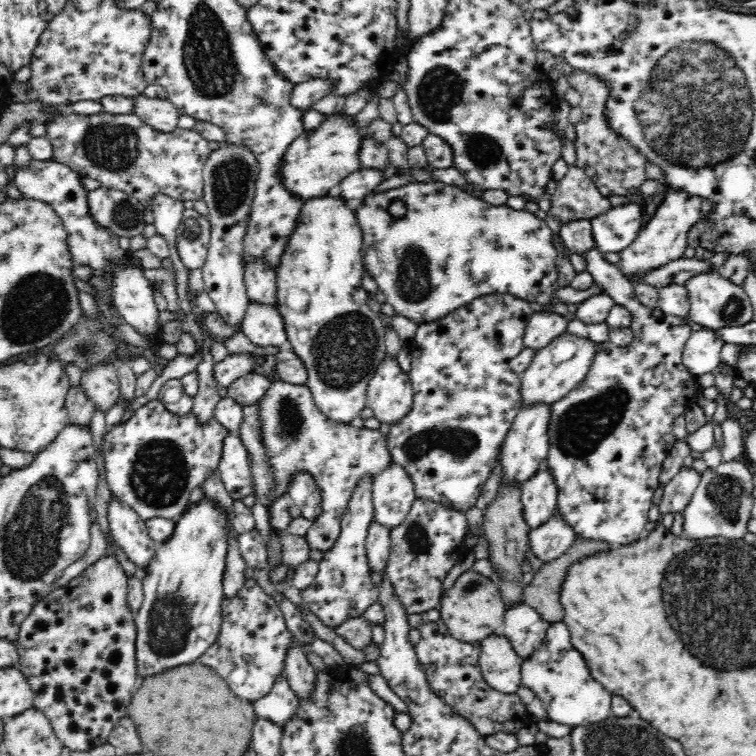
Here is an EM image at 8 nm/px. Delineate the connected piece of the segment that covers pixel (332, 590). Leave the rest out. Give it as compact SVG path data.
M364 478L354 490L352 498L345 508L341 531L334 544L323 551L313 584L302 594L302 603L306 605L326 625L332 629L348 620L363 617L373 604L379 603L379 589L372 582L371 572L366 558L366 537L373 522L373 504L371 484L373 478Z

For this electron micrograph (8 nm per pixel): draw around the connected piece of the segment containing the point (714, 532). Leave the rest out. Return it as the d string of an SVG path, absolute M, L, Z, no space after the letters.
M730 461L720 463L714 470L707 470L701 475L698 488L682 512L685 518L682 532L684 537L690 539L717 536L743 538L747 532L747 522L751 517L750 510L754 502L751 495L753 488L752 474L744 463Z

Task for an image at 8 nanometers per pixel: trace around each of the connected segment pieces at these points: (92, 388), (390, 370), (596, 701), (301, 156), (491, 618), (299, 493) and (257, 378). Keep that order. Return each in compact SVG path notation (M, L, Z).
M112 362L100 364L82 375L81 388L95 410L103 413L114 408L120 399L120 381L114 366Z
M384 358L367 388L367 407L382 424L396 426L410 414L414 391L408 374L398 367L396 358Z
M562 622L555 623L548 628L544 648L550 651L552 658L549 662L537 662L530 659L524 659L521 664L520 676L521 684L534 691L541 703L548 711L550 721L557 724L566 725L572 729L577 727L590 727L598 722L611 717L611 700L613 694L604 688L591 674L584 658L570 643L570 633L566 625Z
M343 111L324 115L318 128L305 130L286 150L281 171L286 187L304 200L331 194L346 176L361 169L359 154L364 138L362 128L356 124L353 116L348 116Z
M465 571L456 580L452 589L444 595L438 611L448 633L454 639L466 643L480 643L498 632L505 622L506 608L495 581L474 571Z
M298 474L288 486L293 504L301 510L301 517L314 522L322 514L322 497L314 479L309 474Z
M250 372L228 386L227 396L242 408L248 408L248 406L262 400L271 382L272 380L269 376L260 376L260 374Z

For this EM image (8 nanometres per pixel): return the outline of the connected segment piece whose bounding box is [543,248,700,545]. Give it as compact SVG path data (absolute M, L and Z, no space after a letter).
M597 248L582 256L601 292L632 313L629 327L633 337L625 347L596 343L586 378L562 400L550 406L549 451L543 466L558 489L555 512L579 538L601 540L608 545L627 545L640 538L644 524L649 521L648 510L655 503L654 494L659 488L663 460L677 439L671 432L672 422L684 415L700 395L698 377L683 365L682 358L685 342L695 327L687 318L666 314L658 307L646 308L636 296L634 282L622 276L616 264L606 262Z

